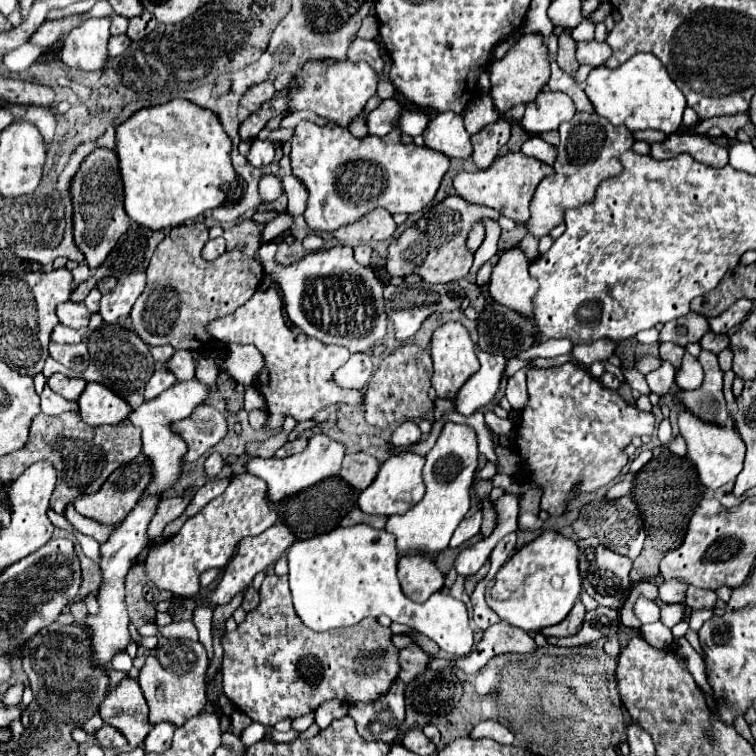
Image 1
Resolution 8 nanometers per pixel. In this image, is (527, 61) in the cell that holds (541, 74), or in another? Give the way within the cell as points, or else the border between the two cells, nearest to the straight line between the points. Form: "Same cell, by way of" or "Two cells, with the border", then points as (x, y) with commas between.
Same cell, by way of (535, 71)

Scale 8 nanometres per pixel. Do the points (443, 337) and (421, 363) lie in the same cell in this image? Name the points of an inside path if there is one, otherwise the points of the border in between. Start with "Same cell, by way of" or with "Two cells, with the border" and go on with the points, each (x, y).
Two cells, with the border (429, 350), (433, 366), (431, 385), (433, 386), (433, 389), (436, 391), (438, 398)

